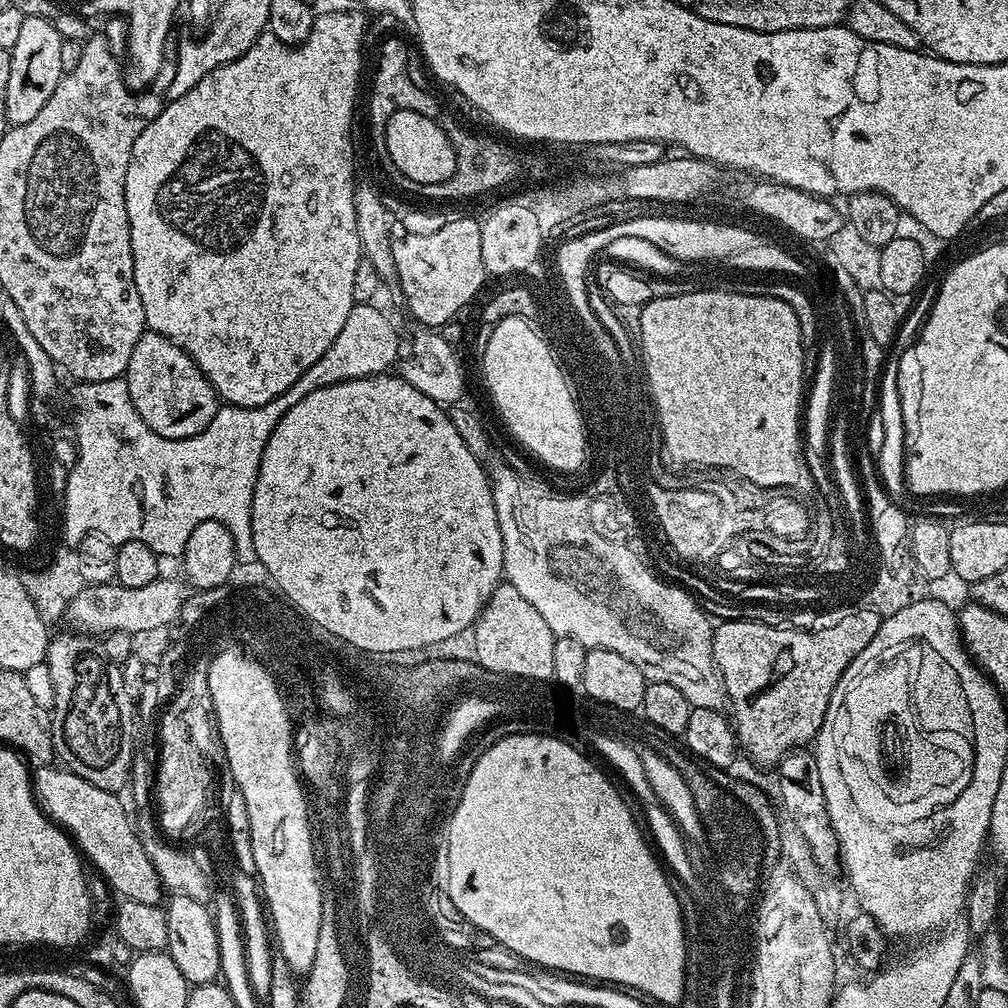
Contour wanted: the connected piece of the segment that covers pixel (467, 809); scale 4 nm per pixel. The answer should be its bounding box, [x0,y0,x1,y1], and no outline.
[450,735,686,1006]

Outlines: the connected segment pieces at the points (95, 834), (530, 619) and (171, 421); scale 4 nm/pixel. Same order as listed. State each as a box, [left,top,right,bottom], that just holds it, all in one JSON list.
[[35,766,160,904],[475,583,557,676],[126,330,222,440]]

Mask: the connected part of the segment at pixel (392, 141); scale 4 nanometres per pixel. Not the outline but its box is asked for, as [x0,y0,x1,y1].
[383,110,455,183]

